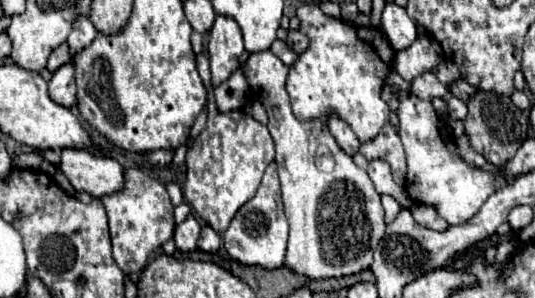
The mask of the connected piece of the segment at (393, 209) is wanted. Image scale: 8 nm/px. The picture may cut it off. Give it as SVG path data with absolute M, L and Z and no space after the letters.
M382 196L382 206L384 206L384 210L386 210L386 224L390 224L390 222L398 216L400 204L398 204L392 196Z

